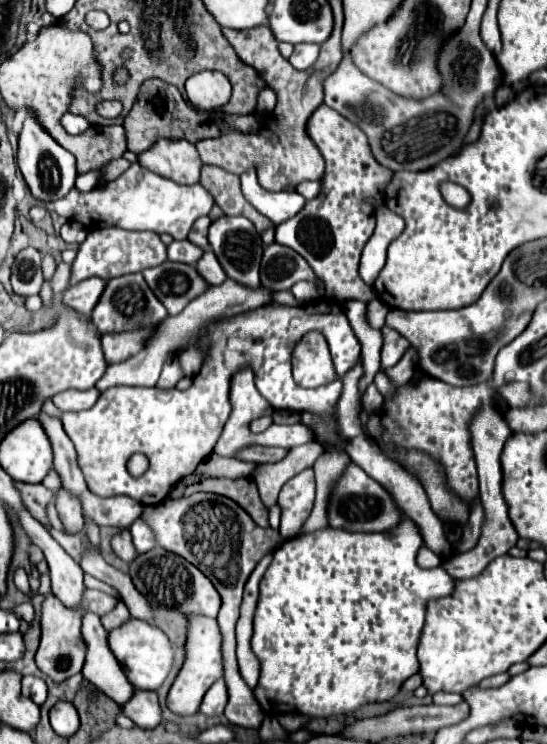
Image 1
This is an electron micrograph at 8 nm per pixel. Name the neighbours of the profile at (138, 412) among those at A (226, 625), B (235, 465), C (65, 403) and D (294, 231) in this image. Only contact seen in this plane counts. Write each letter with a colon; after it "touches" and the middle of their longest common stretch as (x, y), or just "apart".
A: touches (156, 503)
B: touches (201, 461)
C: touches (93, 404)
D: touches (332, 300)

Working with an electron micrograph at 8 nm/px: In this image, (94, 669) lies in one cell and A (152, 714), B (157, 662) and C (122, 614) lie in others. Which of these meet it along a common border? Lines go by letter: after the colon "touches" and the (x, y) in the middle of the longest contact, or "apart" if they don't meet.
A: touches (129, 700)
B: touches (119, 662)
C: touches (103, 626)

